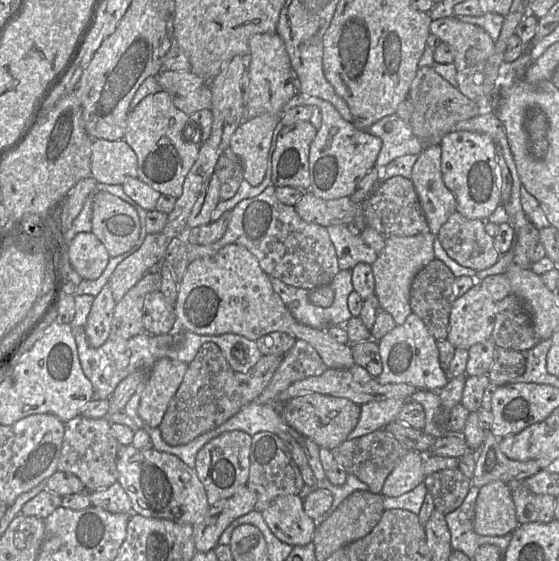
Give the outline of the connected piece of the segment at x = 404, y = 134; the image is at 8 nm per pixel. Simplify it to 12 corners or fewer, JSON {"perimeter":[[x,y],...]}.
{"perimeter":[[397,114],[367,130],[382,140],[375,168],[428,146]]}

